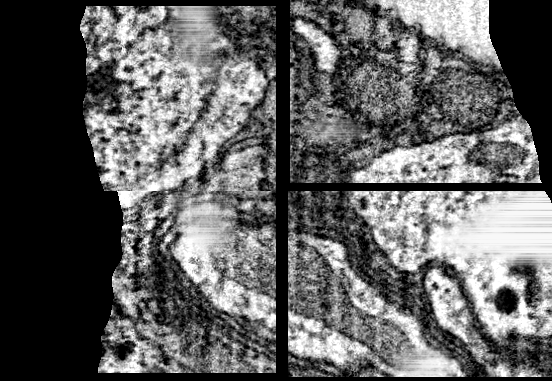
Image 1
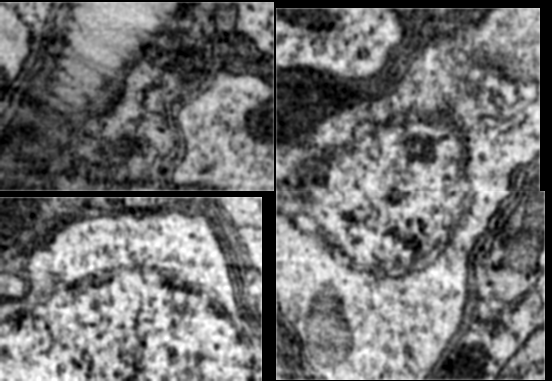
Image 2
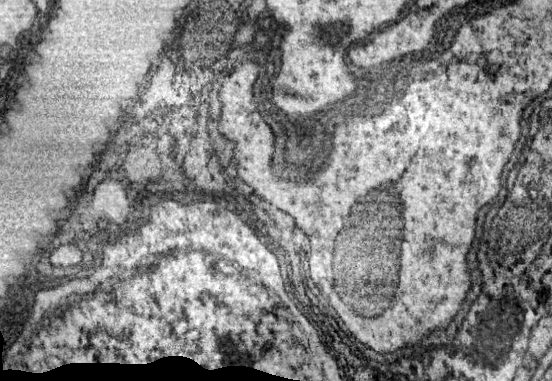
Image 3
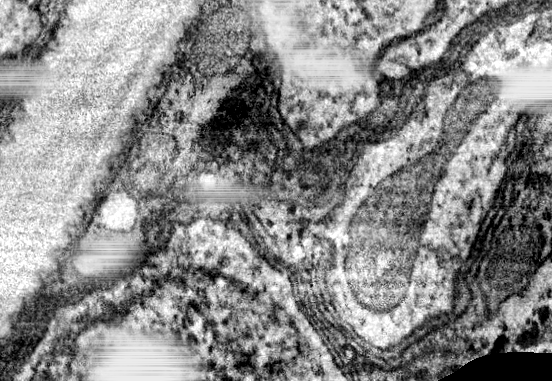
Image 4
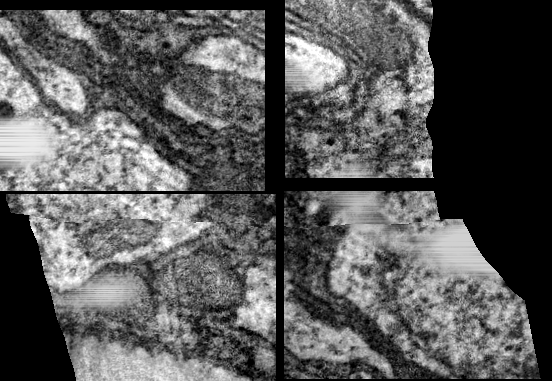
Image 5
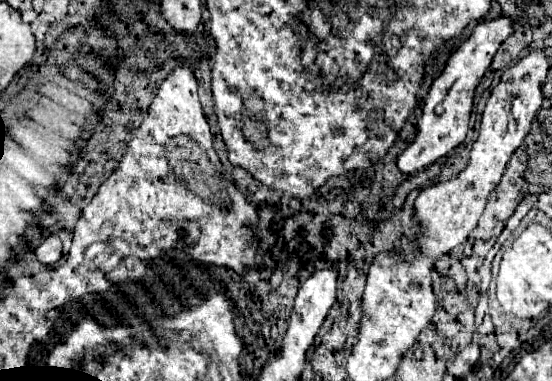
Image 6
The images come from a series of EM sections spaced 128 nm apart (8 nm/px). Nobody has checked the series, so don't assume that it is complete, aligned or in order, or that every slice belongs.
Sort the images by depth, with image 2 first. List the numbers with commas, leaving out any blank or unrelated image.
2, 3, 4, 1, 5, 6

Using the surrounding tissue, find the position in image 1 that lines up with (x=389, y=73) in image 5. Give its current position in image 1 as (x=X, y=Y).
(x=151, y=249)

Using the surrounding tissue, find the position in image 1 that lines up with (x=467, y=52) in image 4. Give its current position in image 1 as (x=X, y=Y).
(x=444, y=345)

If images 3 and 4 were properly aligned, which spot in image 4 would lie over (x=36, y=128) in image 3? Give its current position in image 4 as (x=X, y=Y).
(x=43, y=142)

